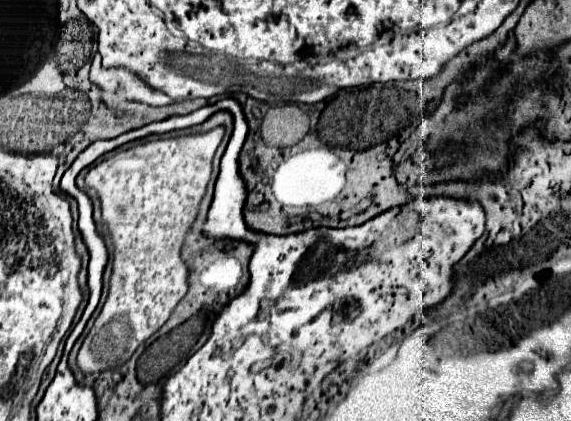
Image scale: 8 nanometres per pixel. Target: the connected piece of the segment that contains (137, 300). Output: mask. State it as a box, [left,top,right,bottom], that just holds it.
[77,126,221,372]

